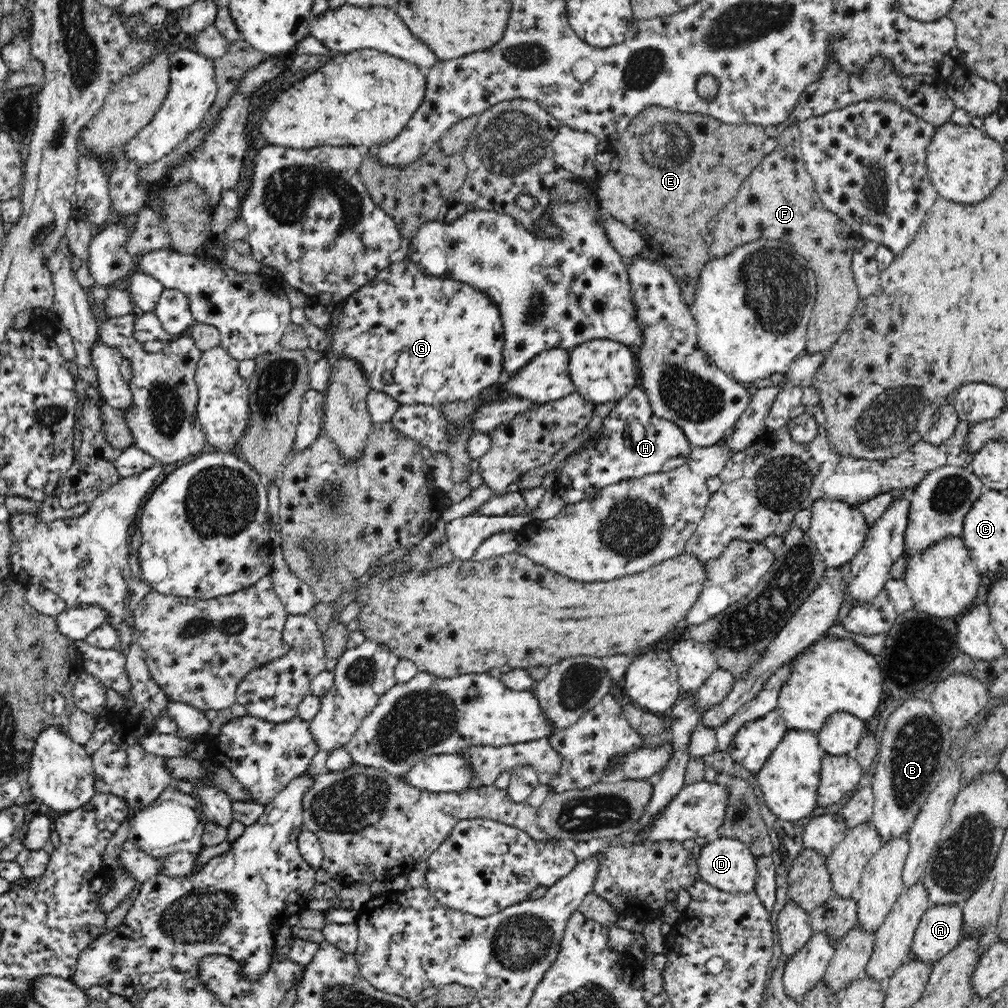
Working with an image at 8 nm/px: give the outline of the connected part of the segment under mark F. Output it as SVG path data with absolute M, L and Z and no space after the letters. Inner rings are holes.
M798 124L786 127L777 137L777 146L772 152L765 154L760 164L740 184L736 196L730 199L716 215L718 221L713 230L713 242L710 253L715 257L723 257L742 244L760 239L783 240L794 245L800 256L803 256L814 271L817 280L817 297L811 310L808 323L804 351L810 355L825 353L850 322L858 301L861 299L857 284L851 271L851 256L858 236L837 214L829 211L816 192L816 187L806 168L801 153L801 130Z

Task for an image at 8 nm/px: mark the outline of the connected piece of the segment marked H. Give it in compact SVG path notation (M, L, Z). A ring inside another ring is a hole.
M636 387L616 402L608 416L603 418L600 431L561 462L555 476L553 490L564 499L564 505L592 499L604 487L621 480L637 479L649 474L674 470L687 462L692 450L683 428L672 421L656 416L652 411L651 401L648 399L648 392Z

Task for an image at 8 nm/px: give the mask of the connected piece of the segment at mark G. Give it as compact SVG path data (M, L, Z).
M410 260L391 264L380 271L368 284L353 292L343 302L342 308L331 316L331 325L327 329L330 336L330 349L327 356L330 360L350 359L360 365L361 372L371 390L388 394L400 405L436 405L442 406L448 403L458 403L478 397L482 390L496 384L500 374L503 372L502 348L504 346L504 329L498 307L488 298L484 292L475 289L466 283L458 283L449 278L428 275L424 270L418 268Z

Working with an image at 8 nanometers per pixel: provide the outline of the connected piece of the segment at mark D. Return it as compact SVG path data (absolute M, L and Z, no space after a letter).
M713 836L704 845L697 860L699 876L707 884L724 893L755 893L757 880L757 858L750 851L749 846L736 839Z

